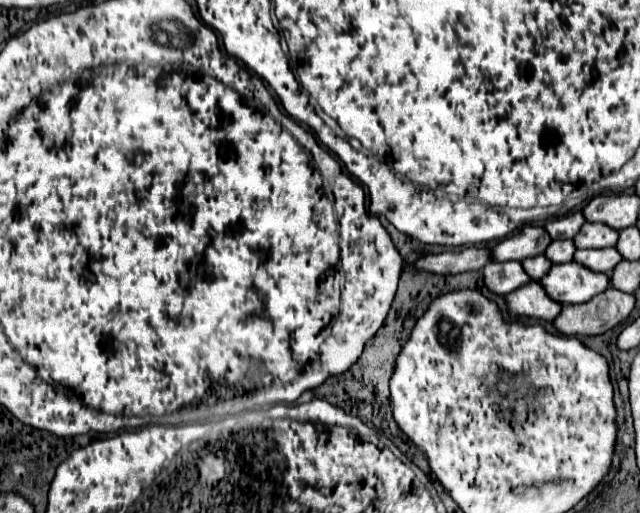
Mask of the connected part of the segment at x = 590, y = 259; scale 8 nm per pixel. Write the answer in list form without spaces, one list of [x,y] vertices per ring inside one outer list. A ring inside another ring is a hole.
[[[614,248],[608,250],[576,250],[572,262],[594,270],[594,272],[604,272],[610,274],[612,266],[616,266],[616,262],[620,262],[620,254],[616,254]]]

